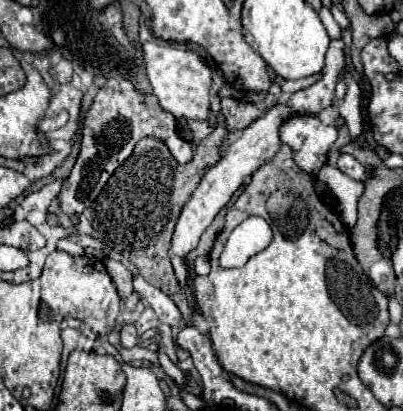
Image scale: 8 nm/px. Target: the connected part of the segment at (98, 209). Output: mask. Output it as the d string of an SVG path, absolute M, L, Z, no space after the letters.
M216 69L212 75L210 105L212 105L214 115L218 117L218 125L214 127L214 131L208 137L204 137L196 145L194 157L190 163L178 165L172 153L168 151L168 147L164 145L164 141L154 139L154 137L144 137L136 143L132 155L114 171L114 175L108 179L102 193L96 197L92 205L94 237L108 243L116 253L120 253L124 259L134 263L140 275L148 283L162 289L178 305L186 323L192 323L192 309L188 307L186 291L180 287L180 283L174 277L168 249L170 249L174 225L178 221L182 207L190 199L204 171L210 169L222 157L220 145L230 135L230 131L226 129L224 115L220 111L220 97L218 97L220 87L224 85L228 85L226 77L220 69Z

